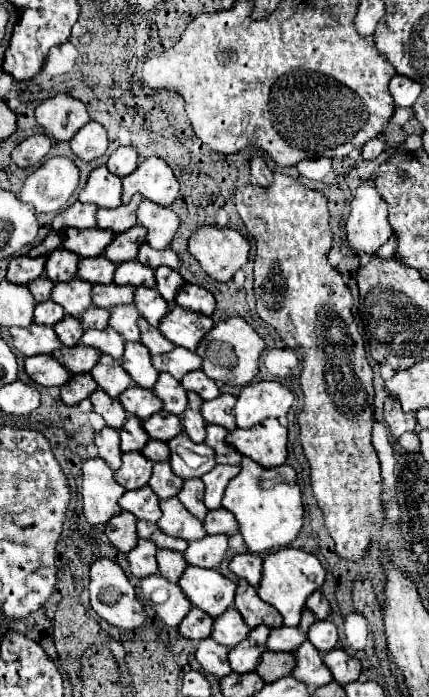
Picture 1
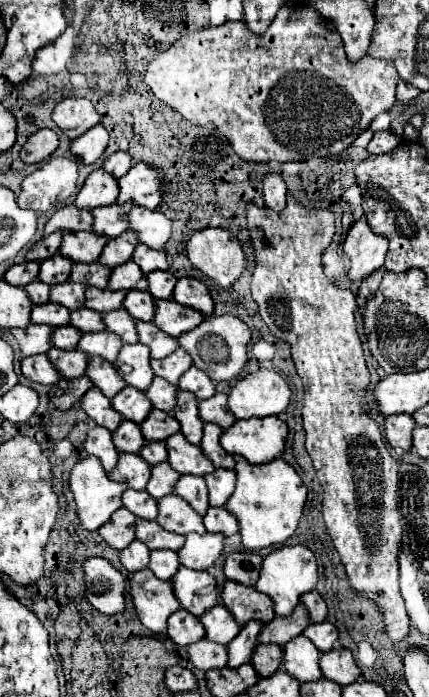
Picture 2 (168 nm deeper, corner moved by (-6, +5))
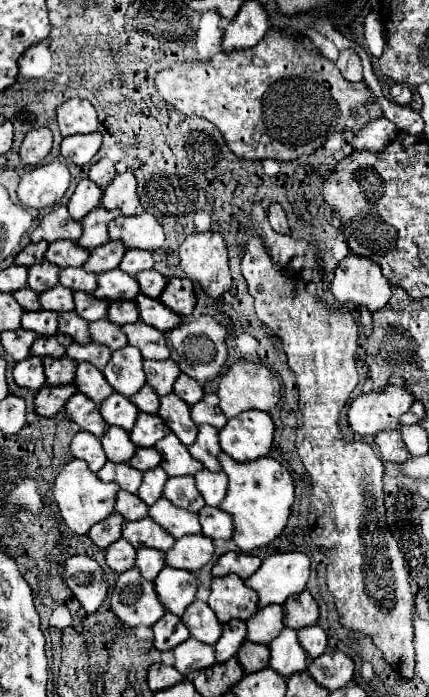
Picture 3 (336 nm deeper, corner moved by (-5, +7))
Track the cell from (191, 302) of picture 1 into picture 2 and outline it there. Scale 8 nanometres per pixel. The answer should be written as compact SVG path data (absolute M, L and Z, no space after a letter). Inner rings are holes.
M180 278L174 288L174 300L182 306L202 312L204 316L210 316L214 312L214 300L210 296L210 290L198 278Z

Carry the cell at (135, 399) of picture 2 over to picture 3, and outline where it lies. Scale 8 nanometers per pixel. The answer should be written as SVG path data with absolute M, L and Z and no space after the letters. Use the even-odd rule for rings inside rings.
M113 392L107 400L103 400L103 404L99 406L99 412L109 426L119 426L119 428L125 428L127 432L133 428L139 414L135 404L129 398L119 396L117 392Z

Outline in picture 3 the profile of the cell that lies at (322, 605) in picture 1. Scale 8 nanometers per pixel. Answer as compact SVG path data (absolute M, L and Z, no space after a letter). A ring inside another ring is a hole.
M307 590L285 600L283 608L285 608L285 626L293 630L313 626L319 616L319 608Z

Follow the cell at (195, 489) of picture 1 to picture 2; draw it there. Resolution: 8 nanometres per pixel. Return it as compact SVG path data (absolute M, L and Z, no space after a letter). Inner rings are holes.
M182 476L176 486L174 492L184 498L200 516L206 514L206 510L210 508L208 504L208 490L206 490L206 482L202 476Z

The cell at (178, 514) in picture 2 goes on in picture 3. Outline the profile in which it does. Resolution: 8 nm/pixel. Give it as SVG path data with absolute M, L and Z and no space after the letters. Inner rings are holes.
M159 498L149 508L149 516L177 540L185 534L199 534L201 532L201 524L197 520L197 514L177 508L165 498Z

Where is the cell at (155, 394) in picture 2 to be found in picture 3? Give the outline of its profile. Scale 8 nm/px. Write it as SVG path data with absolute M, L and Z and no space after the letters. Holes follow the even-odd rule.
M147 384L137 394L133 394L131 402L137 406L139 412L147 412L147 414L155 414L159 408L159 396L153 394L153 390L147 388Z

